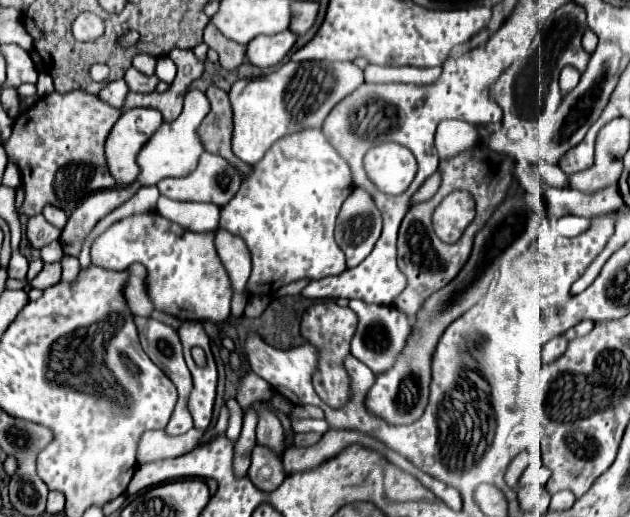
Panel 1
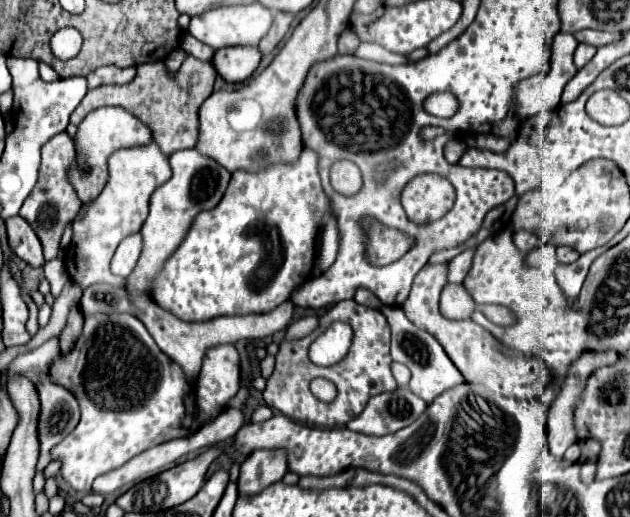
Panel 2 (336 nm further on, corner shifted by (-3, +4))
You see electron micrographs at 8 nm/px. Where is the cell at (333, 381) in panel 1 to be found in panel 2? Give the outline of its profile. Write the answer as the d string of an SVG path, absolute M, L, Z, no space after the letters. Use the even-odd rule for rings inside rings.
M342 300L340 304L334 304L320 318L320 326L312 334L298 338L298 340L284 340L280 344L280 350L276 354L274 372L268 378L268 384L264 390L264 400L270 408L286 414L292 420L304 422L304 424L316 424L316 426L328 426L328 428L346 426L346 422L350 422L352 418L356 418L364 410L366 402L372 396L396 390L396 380L390 372L390 364L392 364L390 326L388 326L386 316L380 310L362 306L354 300ZM332 322L346 322L352 328L354 336L352 336L350 350L334 366L316 366L308 358L308 348L316 340L316 336L320 336ZM314 378L326 378L326 380L336 384L338 396L334 402L326 404L310 392L310 382Z

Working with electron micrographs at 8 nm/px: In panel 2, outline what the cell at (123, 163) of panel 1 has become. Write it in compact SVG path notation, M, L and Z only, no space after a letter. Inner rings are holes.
M106 106L106 108L98 108L92 110L80 124L78 124L78 132L74 136L74 146L76 146L76 156L84 156L86 160L86 168L80 170L78 166L78 158L74 158L74 164L68 170L68 180L74 186L78 198L82 200L82 204L94 200L100 190L104 188L104 182L108 178L108 156L120 148L132 148L132 146L144 146L152 142L152 134L148 130L148 126L144 126L136 116L120 110L118 106Z

